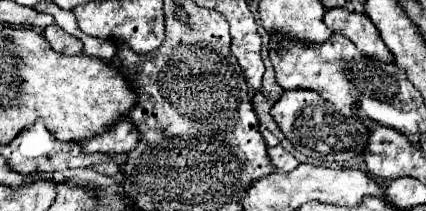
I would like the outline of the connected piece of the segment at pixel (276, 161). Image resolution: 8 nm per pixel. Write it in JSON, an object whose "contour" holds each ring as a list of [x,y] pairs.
{"contour":[[[282,145],[268,149],[268,157],[270,157],[274,169],[278,169],[278,171],[292,171],[298,165],[298,159],[292,157]]]}

